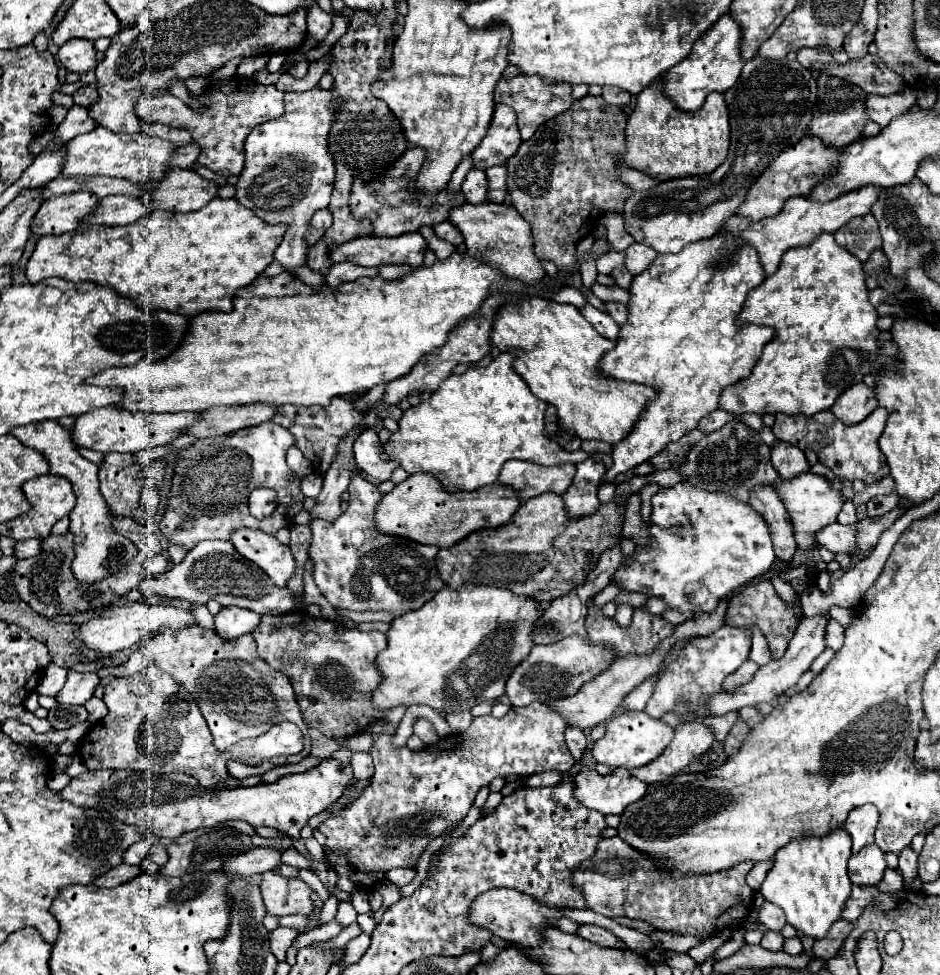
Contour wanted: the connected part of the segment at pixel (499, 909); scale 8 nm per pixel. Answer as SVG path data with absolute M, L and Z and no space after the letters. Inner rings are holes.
M494 888L488 892L482 892L472 904L470 904L470 924L478 928L490 930L494 936L500 936L506 942L514 942L520 946L538 946L542 944L542 936L538 930L542 926L554 926L554 920L562 916L560 908L542 908L540 904L534 904L530 896L522 896L520 892L514 892L510 888Z

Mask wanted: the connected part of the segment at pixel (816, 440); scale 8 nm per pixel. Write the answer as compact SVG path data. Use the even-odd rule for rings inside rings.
M876 408L864 422L846 426L838 422L830 410L818 412L816 416L802 418L802 416L786 416L776 414L776 422L772 426L772 432L778 440L798 446L800 450L814 450L818 454L820 464L830 468L840 480L862 480L864 484L874 484L880 478L888 476L886 458L882 456L878 448L878 438L884 430L888 412L884 408Z

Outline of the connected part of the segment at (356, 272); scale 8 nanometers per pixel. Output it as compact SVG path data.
M350 262L334 264L326 274L326 284L330 288L336 288L342 282L350 282L350 280L356 280L362 276L378 276L378 268L364 268L364 266L356 266Z

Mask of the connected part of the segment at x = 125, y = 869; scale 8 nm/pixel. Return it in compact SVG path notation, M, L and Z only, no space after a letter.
M120 864L116 868L112 868L110 872L106 872L104 876L100 876L98 880L94 880L96 886L102 886L102 888L116 888L124 882L130 882L132 878L136 878L138 874L142 874L140 866L130 866L130 864Z

